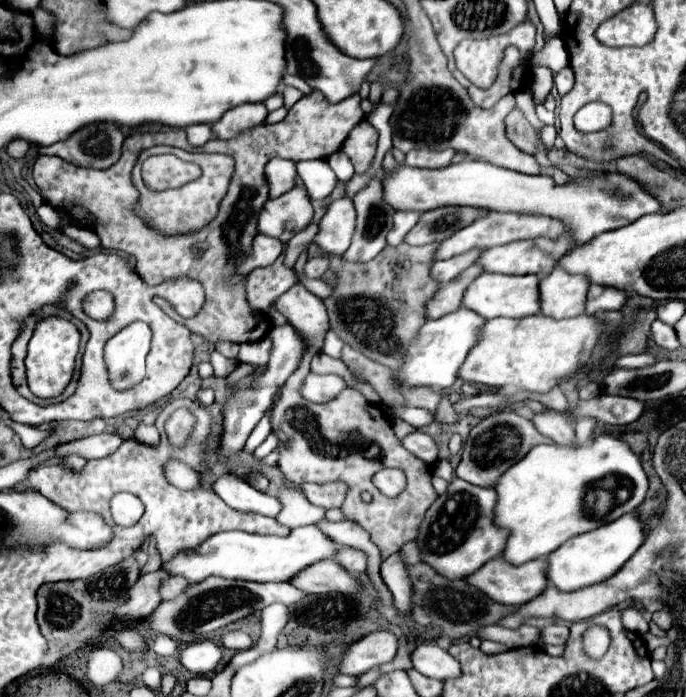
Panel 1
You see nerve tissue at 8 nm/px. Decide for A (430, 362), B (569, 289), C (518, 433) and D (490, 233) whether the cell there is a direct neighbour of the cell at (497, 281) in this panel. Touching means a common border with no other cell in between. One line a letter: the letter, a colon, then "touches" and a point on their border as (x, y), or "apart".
A: touches (474, 311)
B: touches (539, 295)
C: apart
D: apart

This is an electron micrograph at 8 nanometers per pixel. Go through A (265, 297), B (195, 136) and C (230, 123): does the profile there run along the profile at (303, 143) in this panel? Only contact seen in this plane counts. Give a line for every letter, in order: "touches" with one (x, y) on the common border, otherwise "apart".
A: touches (247, 297)
B: touches (206, 142)
C: touches (238, 134)

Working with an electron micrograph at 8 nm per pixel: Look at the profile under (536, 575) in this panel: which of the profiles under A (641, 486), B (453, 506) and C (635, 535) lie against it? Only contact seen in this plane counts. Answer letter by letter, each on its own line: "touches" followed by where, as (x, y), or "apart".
A: touches (521, 563)
B: touches (481, 565)
C: touches (546, 570)

